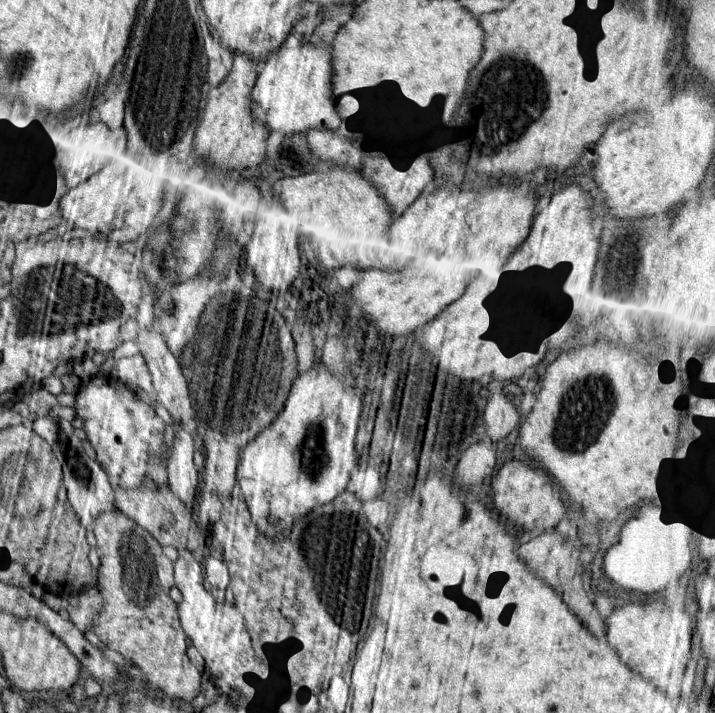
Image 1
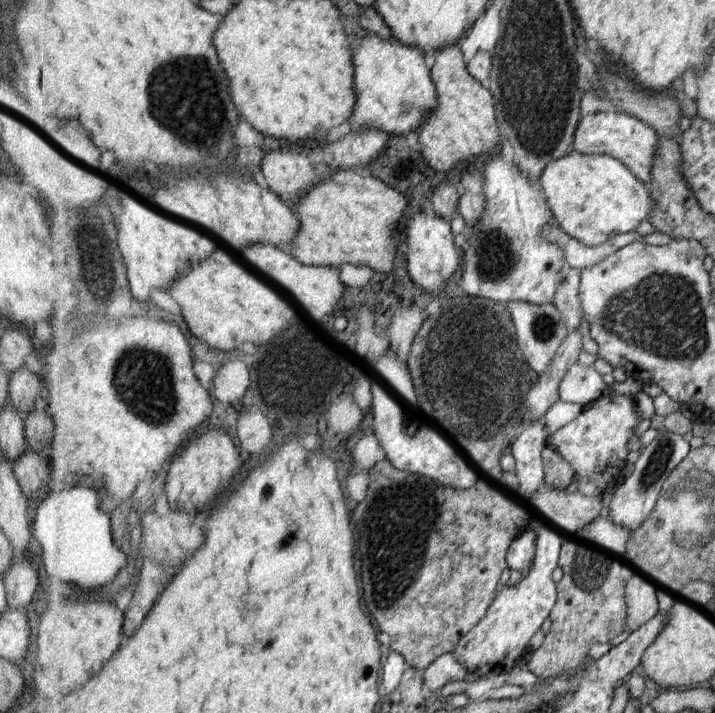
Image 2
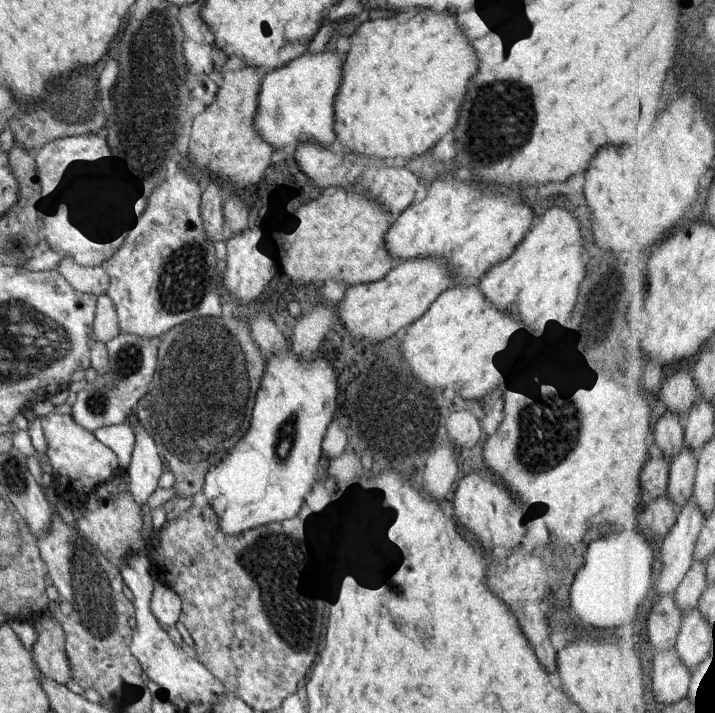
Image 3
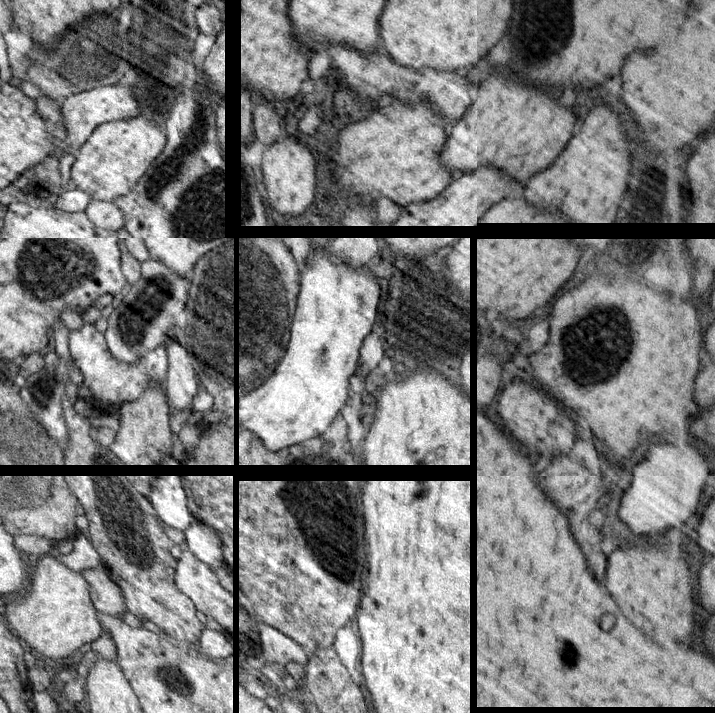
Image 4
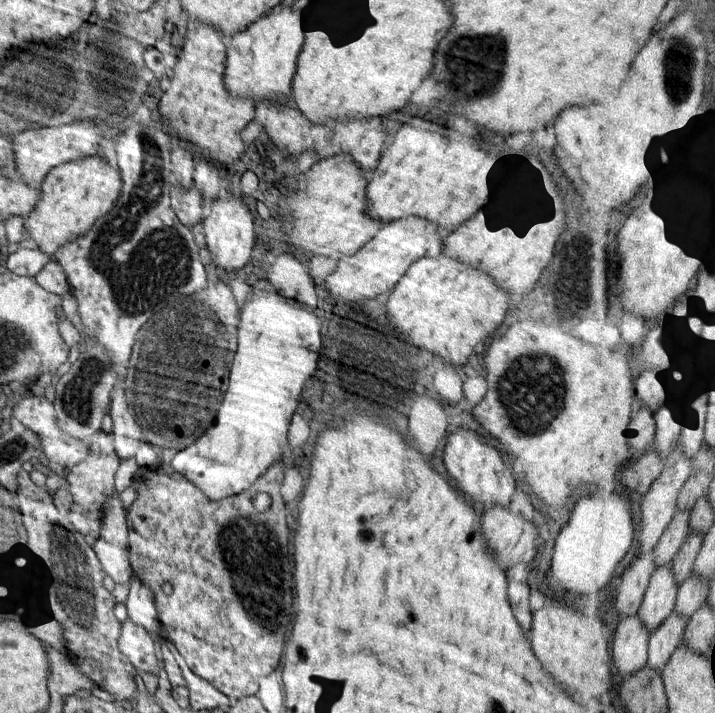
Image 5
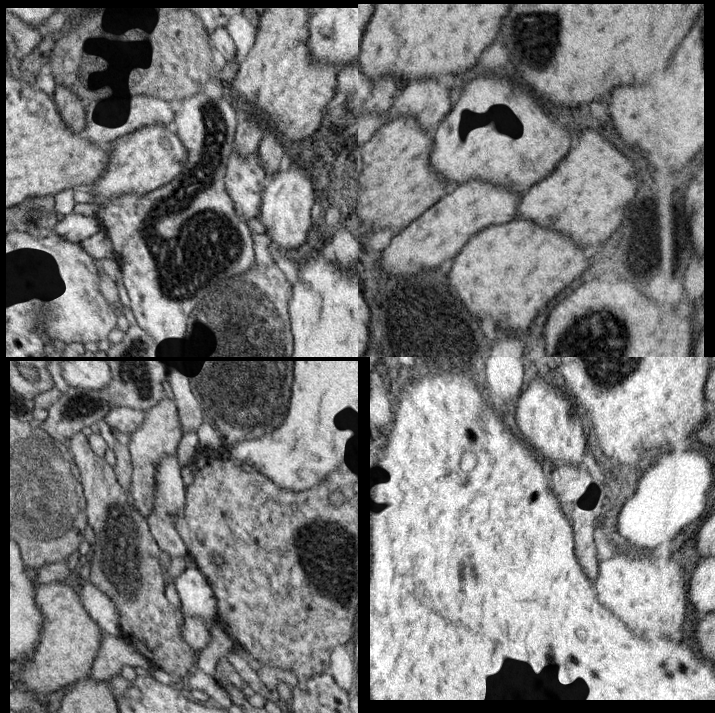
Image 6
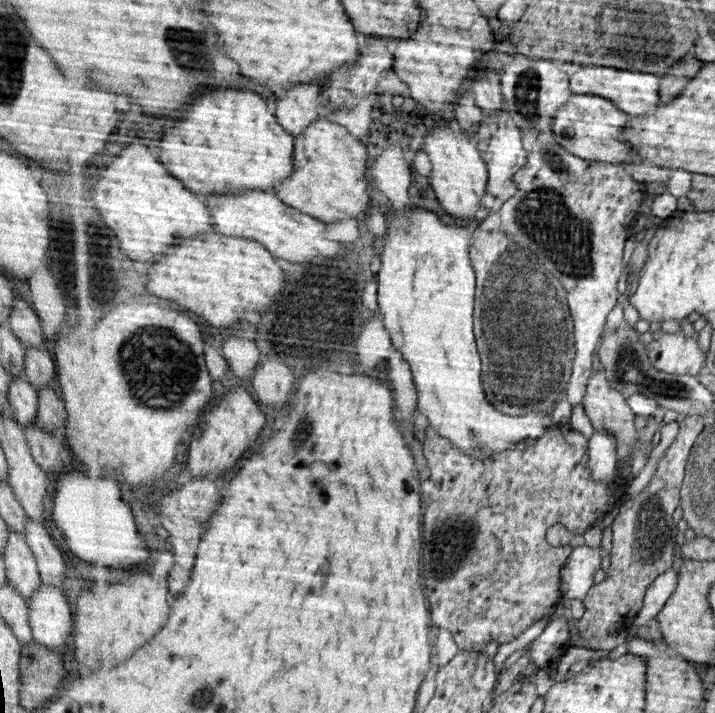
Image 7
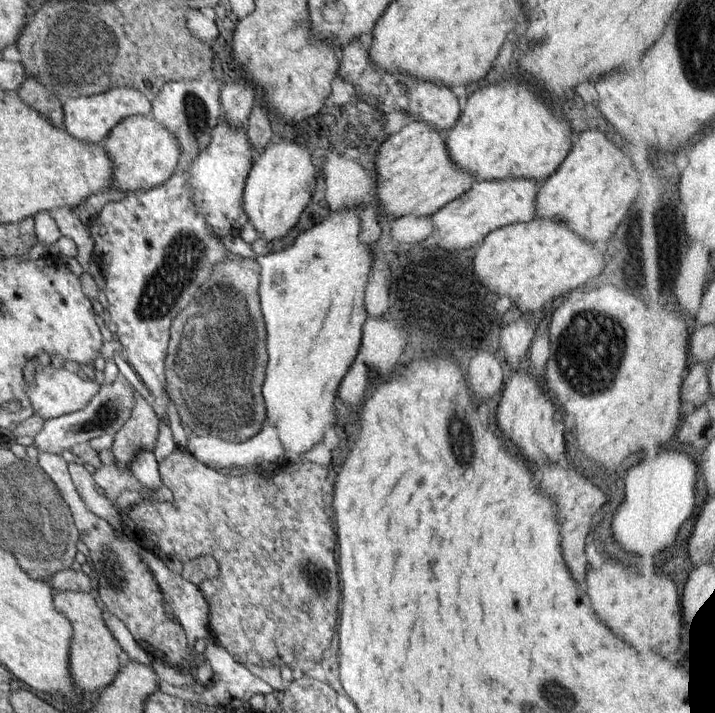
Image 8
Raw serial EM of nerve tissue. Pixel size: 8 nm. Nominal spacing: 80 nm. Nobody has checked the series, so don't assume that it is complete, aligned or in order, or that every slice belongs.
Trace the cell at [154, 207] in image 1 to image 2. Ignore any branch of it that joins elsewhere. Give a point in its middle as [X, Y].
[593, 198]

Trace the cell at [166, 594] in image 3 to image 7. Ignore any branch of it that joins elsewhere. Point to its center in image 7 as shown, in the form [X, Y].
[576, 577]

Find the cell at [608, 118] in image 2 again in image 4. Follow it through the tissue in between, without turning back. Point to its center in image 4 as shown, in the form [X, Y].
[83, 113]

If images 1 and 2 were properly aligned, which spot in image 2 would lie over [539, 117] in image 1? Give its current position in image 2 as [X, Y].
[160, 126]

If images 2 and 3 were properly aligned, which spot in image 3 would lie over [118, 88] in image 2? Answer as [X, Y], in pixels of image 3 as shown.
[562, 121]

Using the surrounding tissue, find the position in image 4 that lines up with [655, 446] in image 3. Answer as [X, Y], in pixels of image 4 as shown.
[705, 364]

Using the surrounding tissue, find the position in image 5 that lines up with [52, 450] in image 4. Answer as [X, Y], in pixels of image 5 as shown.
[10, 520]

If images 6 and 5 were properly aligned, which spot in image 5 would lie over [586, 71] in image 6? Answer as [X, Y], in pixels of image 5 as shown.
[535, 84]

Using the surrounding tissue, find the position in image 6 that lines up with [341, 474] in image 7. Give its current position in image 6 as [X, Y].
[446, 464]

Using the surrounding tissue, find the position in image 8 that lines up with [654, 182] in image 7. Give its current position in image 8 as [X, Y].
[76, 222]

